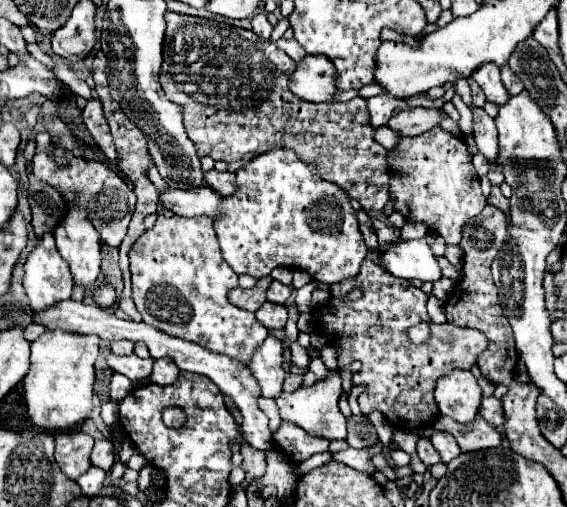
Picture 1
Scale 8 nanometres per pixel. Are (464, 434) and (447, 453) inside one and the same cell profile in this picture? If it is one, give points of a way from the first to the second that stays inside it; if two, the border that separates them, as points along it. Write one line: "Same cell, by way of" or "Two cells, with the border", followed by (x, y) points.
Two cells, with the border (435, 432), (445, 431), (450, 433), (450, 435), (453, 435), (454, 439), (456, 439), (458, 445), (460, 446), (460, 449), (463, 452)

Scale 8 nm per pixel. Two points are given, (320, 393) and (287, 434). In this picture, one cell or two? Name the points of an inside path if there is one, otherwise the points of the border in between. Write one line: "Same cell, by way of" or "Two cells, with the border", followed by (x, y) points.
Two cells, with the border (283, 422), (294, 423), (294, 425), (304, 429), (306, 433), (317, 438), (329, 439), (331, 442)

